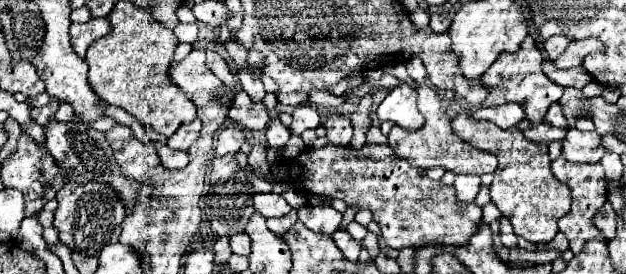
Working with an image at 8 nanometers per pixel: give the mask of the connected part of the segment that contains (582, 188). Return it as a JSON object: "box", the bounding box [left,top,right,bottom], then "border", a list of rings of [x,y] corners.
{"box":[550,157,608,255],"border":[[[558,157],[556,161],[550,163],[550,171],[554,173],[554,177],[556,177],[560,183],[568,185],[568,189],[570,189],[570,193],[572,193],[572,209],[570,209],[570,213],[568,213],[566,217],[560,219],[558,227],[560,227],[560,231],[566,235],[566,239],[568,239],[568,243],[570,243],[570,251],[572,251],[574,255],[578,255],[578,253],[582,251],[582,247],[584,247],[590,239],[602,235],[602,231],[596,229],[596,225],[594,225],[594,215],[596,215],[598,209],[606,203],[608,181],[606,181],[606,177],[604,177],[604,171],[602,171],[600,163],[570,163],[570,161]]]}

